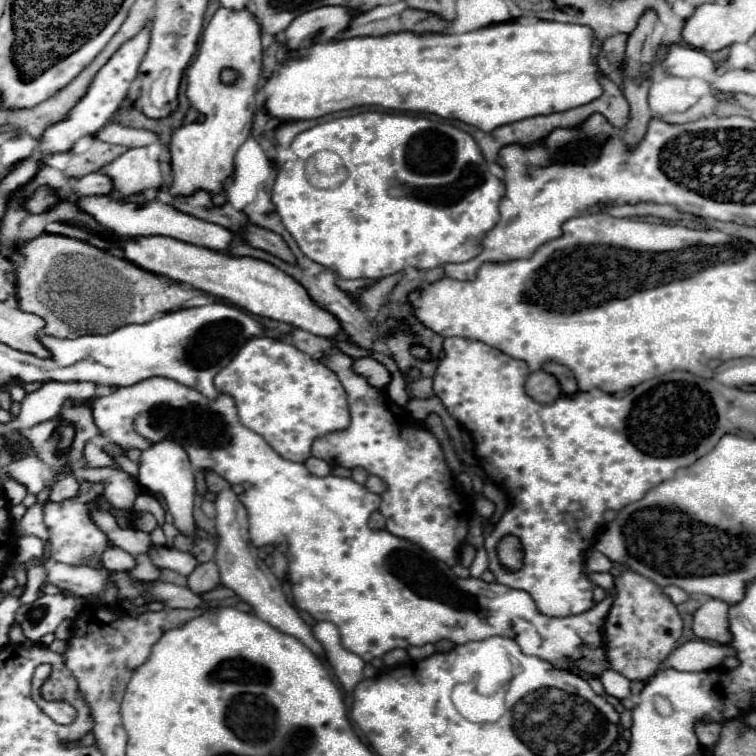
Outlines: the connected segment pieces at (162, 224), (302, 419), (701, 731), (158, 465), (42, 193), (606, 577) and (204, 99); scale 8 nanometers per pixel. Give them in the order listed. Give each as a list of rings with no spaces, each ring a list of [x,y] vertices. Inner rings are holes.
[[[94,195],[94,197],[82,197],[80,199],[80,207],[92,215],[100,225],[104,225],[108,231],[112,231],[118,237],[138,237],[138,235],[166,235],[166,237],[174,237],[192,245],[200,245],[200,247],[208,247],[212,251],[224,251],[230,249],[232,241],[234,241],[234,233],[216,225],[216,223],[208,223],[204,219],[196,219],[192,215],[184,215],[182,211],[176,211],[174,207],[170,207],[168,203],[162,201],[150,201],[146,205],[136,205],[132,202],[123,202],[115,197],[106,197],[106,195]]]
[[[274,337],[248,339],[216,375],[214,385],[218,393],[226,393],[236,401],[240,423],[262,435],[288,461],[304,463],[314,439],[344,431],[350,425],[346,391],[336,373],[322,361]]]
[[[716,721],[696,725],[696,735],[704,747],[714,747],[720,739],[720,731],[722,731],[722,723],[716,723]]]
[[[162,439],[160,443],[152,443],[152,447],[144,449],[140,455],[140,469],[138,469],[138,483],[150,491],[152,495],[162,495],[168,507],[168,513],[174,517],[174,527],[184,535],[194,541],[192,555],[196,557],[198,563],[206,563],[208,559],[214,557],[216,545],[208,539],[202,539],[196,535],[196,525],[192,523],[192,509],[194,509],[194,495],[196,495],[196,483],[194,483],[194,471],[186,451],[176,443],[174,439]]]
[[[40,187],[30,199],[24,201],[24,207],[26,207],[30,213],[42,213],[42,211],[54,207],[56,203],[58,203],[56,193],[54,193],[50,187]]]
[[[584,569],[584,573],[594,585],[606,585],[606,589],[614,589],[614,577],[610,573],[592,573],[588,569]]]
[[[218,7],[218,11],[214,13],[214,17],[210,19],[208,27],[202,33],[196,59],[192,61],[192,65],[186,71],[186,83],[188,83],[186,97],[188,97],[190,107],[194,109],[194,113],[204,115],[204,121],[194,119],[194,121],[190,121],[190,123],[186,123],[182,127],[176,127],[172,131],[170,153],[172,153],[174,183],[168,189],[168,195],[170,197],[176,197],[176,195],[192,195],[200,187],[204,187],[206,191],[212,191],[212,197],[216,199],[216,203],[224,203],[226,201],[224,181],[226,181],[226,177],[234,169],[234,155],[236,155],[236,151],[248,139],[248,135],[252,131],[252,119],[254,119],[254,111],[258,107],[256,89],[258,89],[260,71],[262,71],[262,53],[264,53],[262,51],[262,33],[260,33],[258,19],[248,9],[234,11],[234,9]],[[224,67],[232,67],[232,69],[240,71],[242,77],[234,85],[220,83],[220,71]]]

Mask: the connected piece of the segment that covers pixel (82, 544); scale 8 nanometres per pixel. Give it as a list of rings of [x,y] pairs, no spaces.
[[[80,483],[80,493],[76,499],[62,501],[62,503],[46,503],[44,507],[44,521],[50,531],[50,557],[54,561],[62,561],[68,565],[100,565],[100,555],[108,547],[108,537],[94,525],[94,521],[88,517],[88,513],[96,507],[92,501],[102,495],[104,485],[102,483]]]

